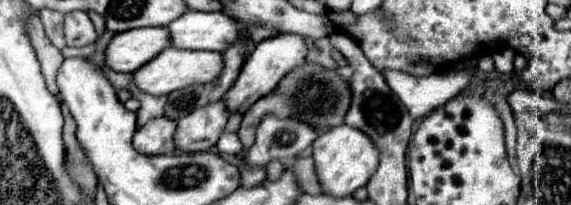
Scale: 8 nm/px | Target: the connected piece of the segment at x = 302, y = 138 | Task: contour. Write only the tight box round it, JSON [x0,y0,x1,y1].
[239,116,317,188]

